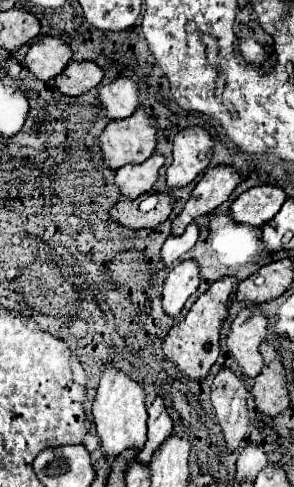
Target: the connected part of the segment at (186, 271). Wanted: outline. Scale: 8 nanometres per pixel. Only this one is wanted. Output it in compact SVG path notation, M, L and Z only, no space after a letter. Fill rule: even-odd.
M193 260L179 262L163 282L163 296L161 296L163 312L171 318L177 318L183 304L197 290L197 286L199 286L197 264Z

